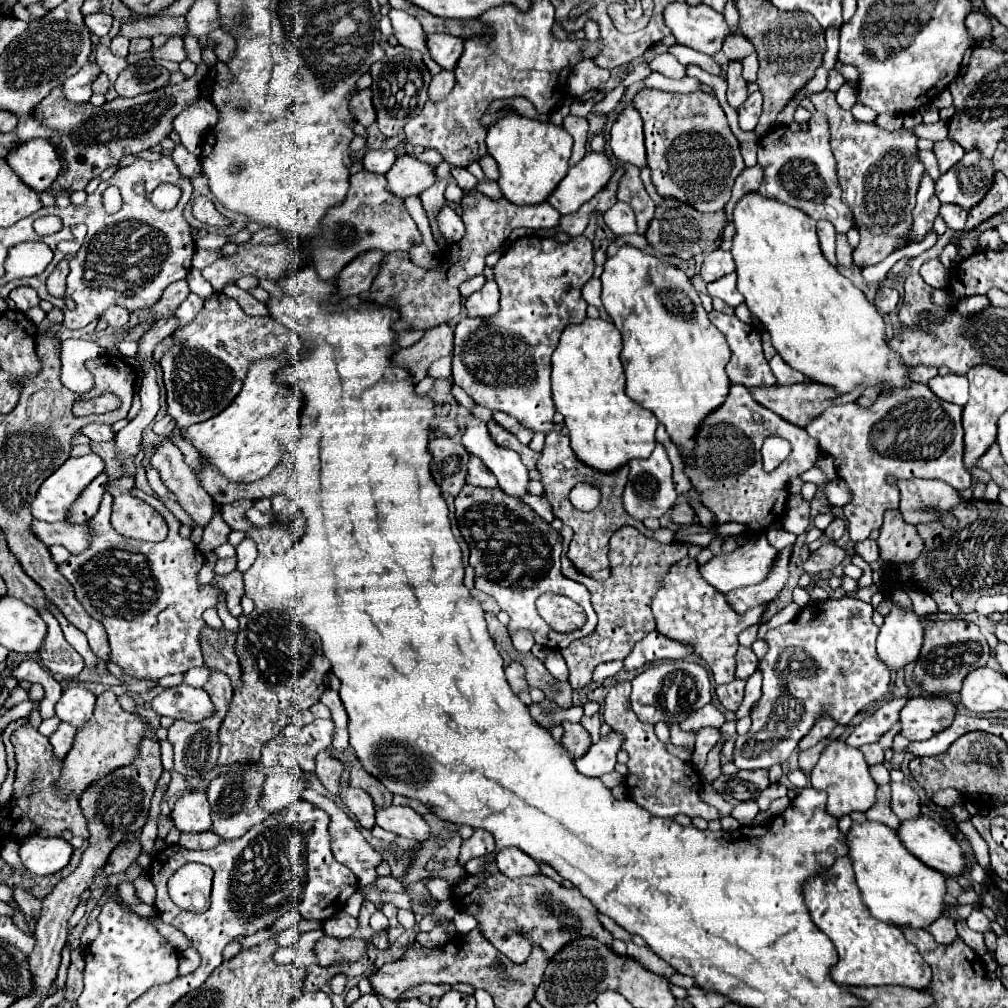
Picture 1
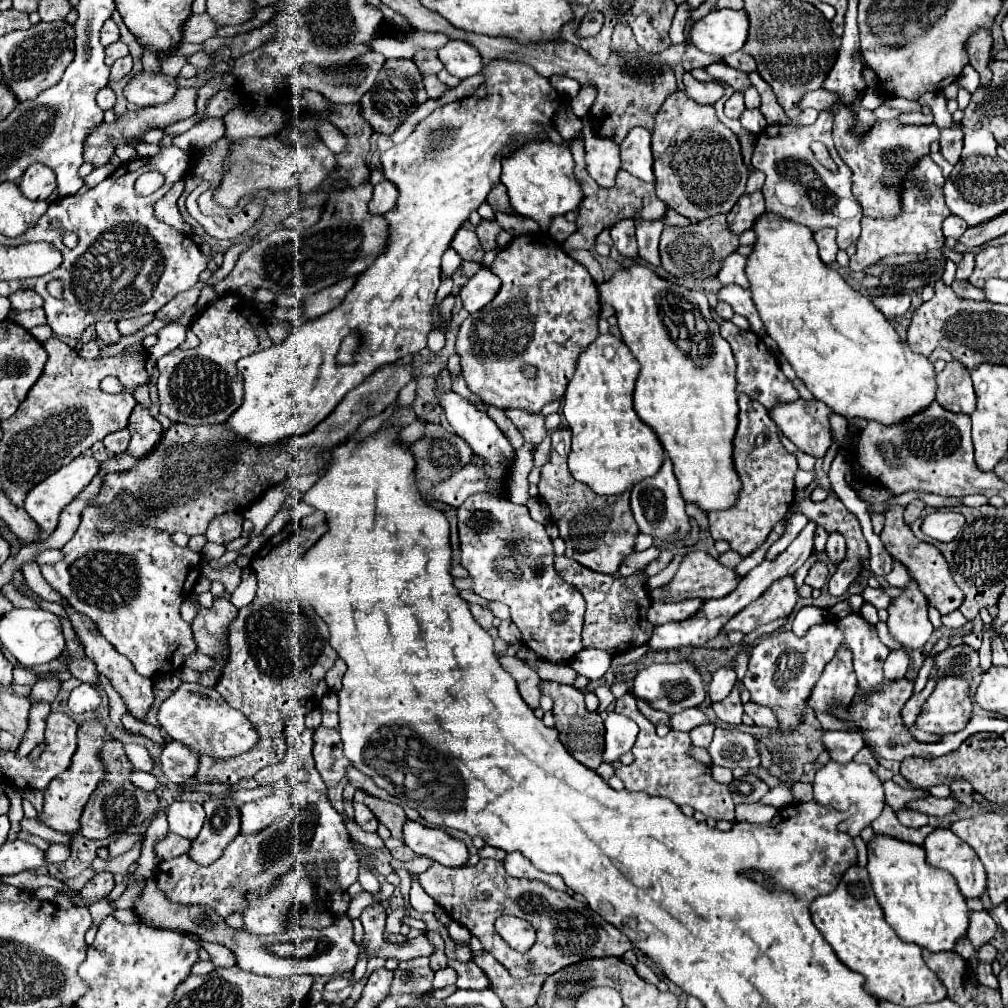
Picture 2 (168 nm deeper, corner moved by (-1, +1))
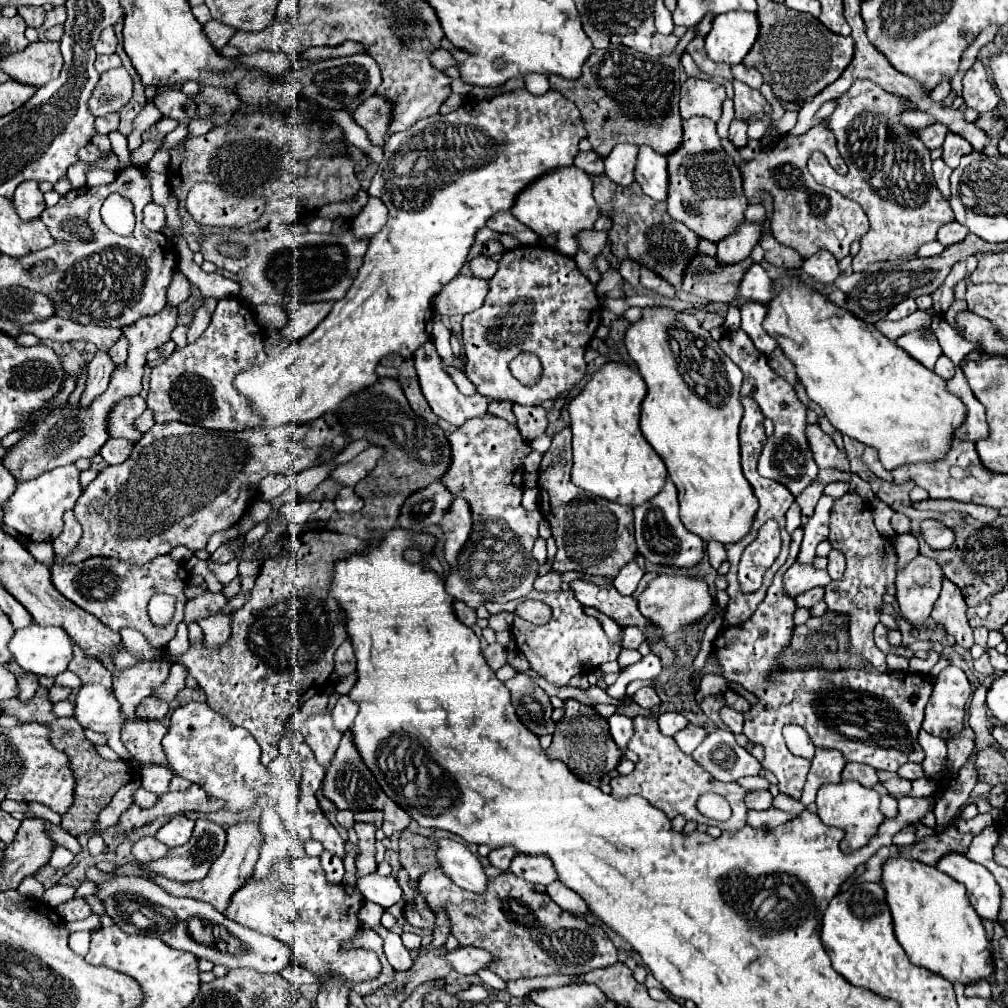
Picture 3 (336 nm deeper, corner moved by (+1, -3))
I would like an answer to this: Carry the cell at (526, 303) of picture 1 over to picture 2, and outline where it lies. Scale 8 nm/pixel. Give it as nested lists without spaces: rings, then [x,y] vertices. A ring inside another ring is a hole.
[[[521,234],[517,238],[513,238],[513,242],[503,248],[497,256],[495,256],[495,262],[491,266],[491,272],[495,276],[499,276],[501,280],[501,290],[499,294],[485,306],[481,308],[481,312],[475,312],[471,318],[463,320],[459,332],[457,332],[457,340],[455,340],[455,352],[459,354],[461,358],[461,368],[463,368],[463,378],[469,386],[469,390],[473,394],[477,394],[483,402],[487,402],[489,406],[495,406],[495,408],[501,408],[501,410],[507,410],[507,408],[517,408],[517,410],[523,410],[523,412],[529,412],[529,414],[539,414],[541,408],[553,400],[561,400],[563,394],[565,394],[565,384],[569,380],[569,376],[573,376],[573,368],[575,368],[575,360],[577,356],[597,338],[597,318],[599,318],[599,294],[597,294],[597,286],[591,278],[591,274],[587,272],[587,268],[573,260],[563,248],[559,242],[551,240],[549,236],[541,236],[541,234]],[[523,366],[535,366],[537,372],[533,378],[527,378],[523,374]]]

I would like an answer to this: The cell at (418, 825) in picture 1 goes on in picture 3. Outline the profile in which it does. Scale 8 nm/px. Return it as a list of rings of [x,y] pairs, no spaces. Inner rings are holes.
[[[439,840],[437,846],[441,870],[447,872],[447,876],[451,876],[457,886],[473,894],[483,894],[487,890],[489,878],[485,876],[485,870],[477,856],[471,854],[467,846],[455,840]]]

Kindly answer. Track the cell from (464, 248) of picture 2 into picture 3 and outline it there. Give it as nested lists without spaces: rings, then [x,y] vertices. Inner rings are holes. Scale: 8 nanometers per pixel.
[[[477,256],[469,262],[471,266],[471,272],[475,278],[481,278],[481,280],[491,280],[499,268],[499,264],[495,264],[493,258],[487,258],[487,256]]]

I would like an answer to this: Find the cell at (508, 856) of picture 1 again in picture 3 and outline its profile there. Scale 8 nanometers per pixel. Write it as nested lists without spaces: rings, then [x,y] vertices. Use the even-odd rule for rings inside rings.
[[[521,852],[513,858],[509,870],[515,876],[519,876],[519,878],[531,882],[531,884],[547,886],[547,884],[557,880],[557,872],[555,872],[551,860],[543,854],[523,854]]]

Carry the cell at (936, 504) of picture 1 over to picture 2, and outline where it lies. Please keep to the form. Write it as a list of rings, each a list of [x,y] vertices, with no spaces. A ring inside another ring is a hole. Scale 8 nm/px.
[[[913,500],[913,502],[909,502],[907,504],[907,508],[905,508],[905,522],[907,524],[913,524],[917,518],[919,518],[919,514],[921,514],[921,510],[925,508],[925,502],[923,500]]]

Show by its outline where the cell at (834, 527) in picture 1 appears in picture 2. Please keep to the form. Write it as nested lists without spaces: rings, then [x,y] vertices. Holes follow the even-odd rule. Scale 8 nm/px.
[[[831,532],[831,534],[829,534],[829,540],[827,540],[827,548],[825,548],[825,552],[829,554],[831,562],[839,564],[839,562],[845,558],[845,552],[847,552],[845,538],[843,538],[839,532]]]

